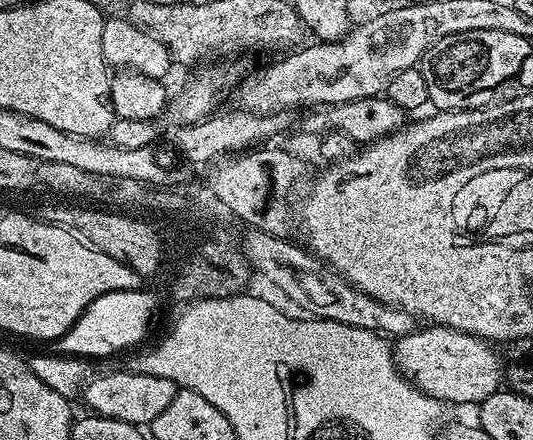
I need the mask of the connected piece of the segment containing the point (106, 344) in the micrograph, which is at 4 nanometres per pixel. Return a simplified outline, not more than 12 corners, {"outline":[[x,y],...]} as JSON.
{"outline":[[147,289],[93,300],[59,355],[107,357],[141,342],[157,303]]}

